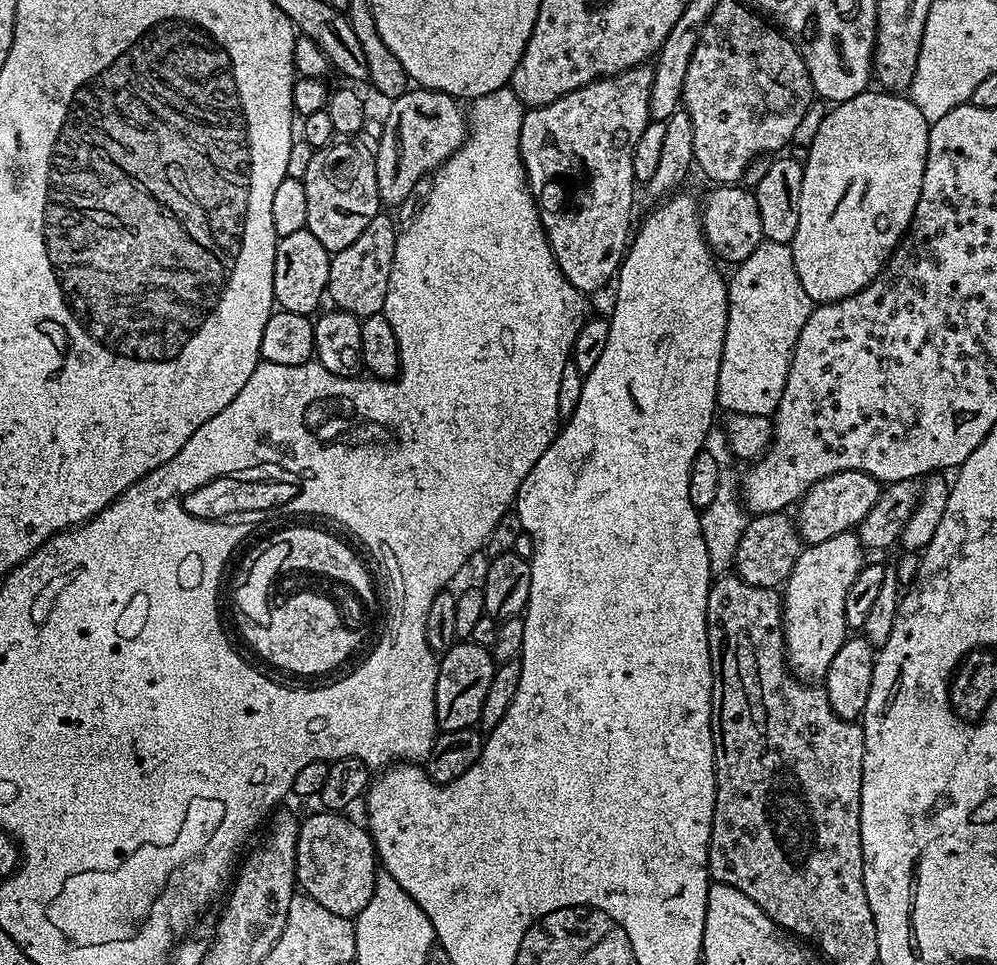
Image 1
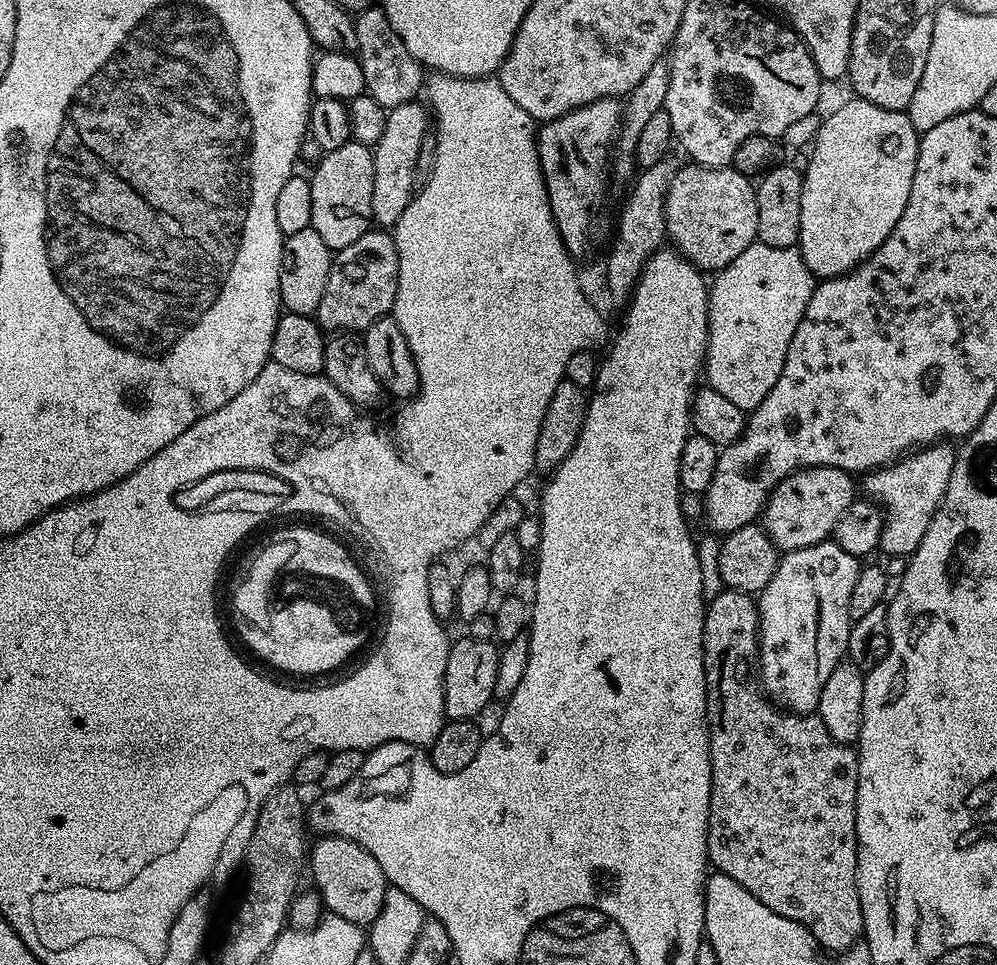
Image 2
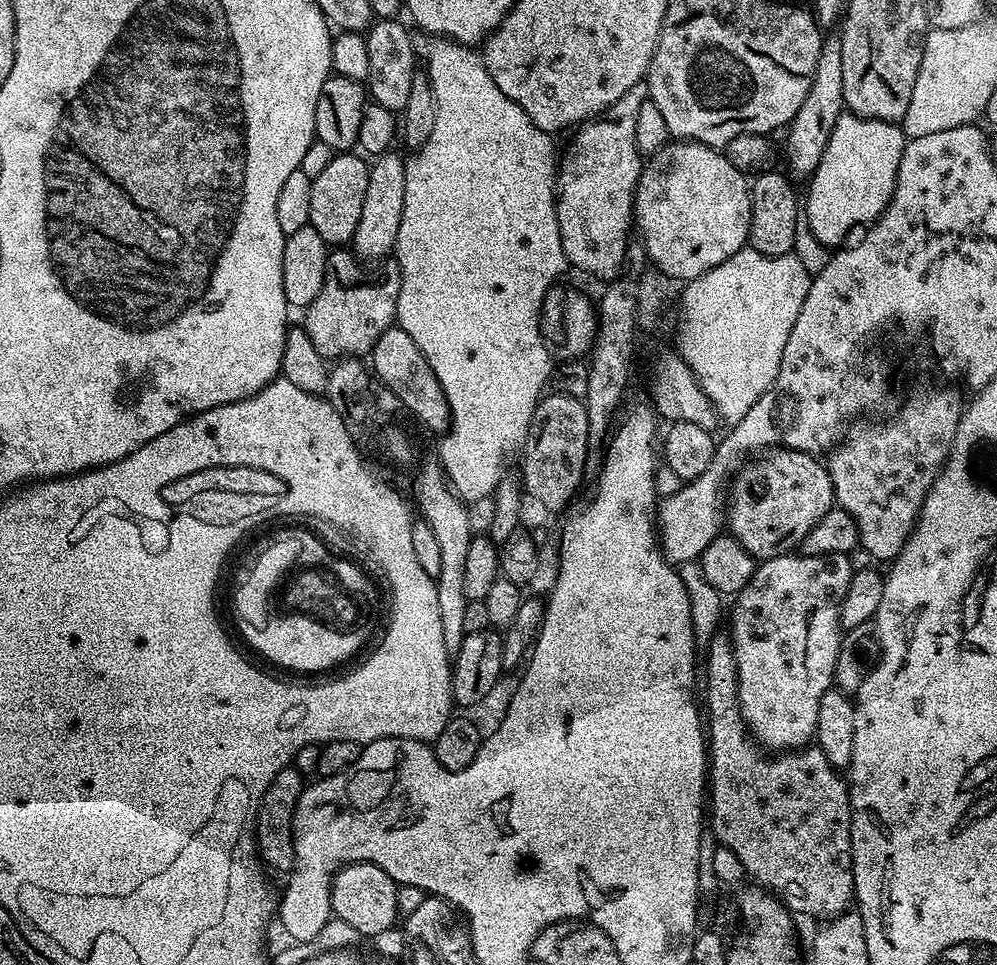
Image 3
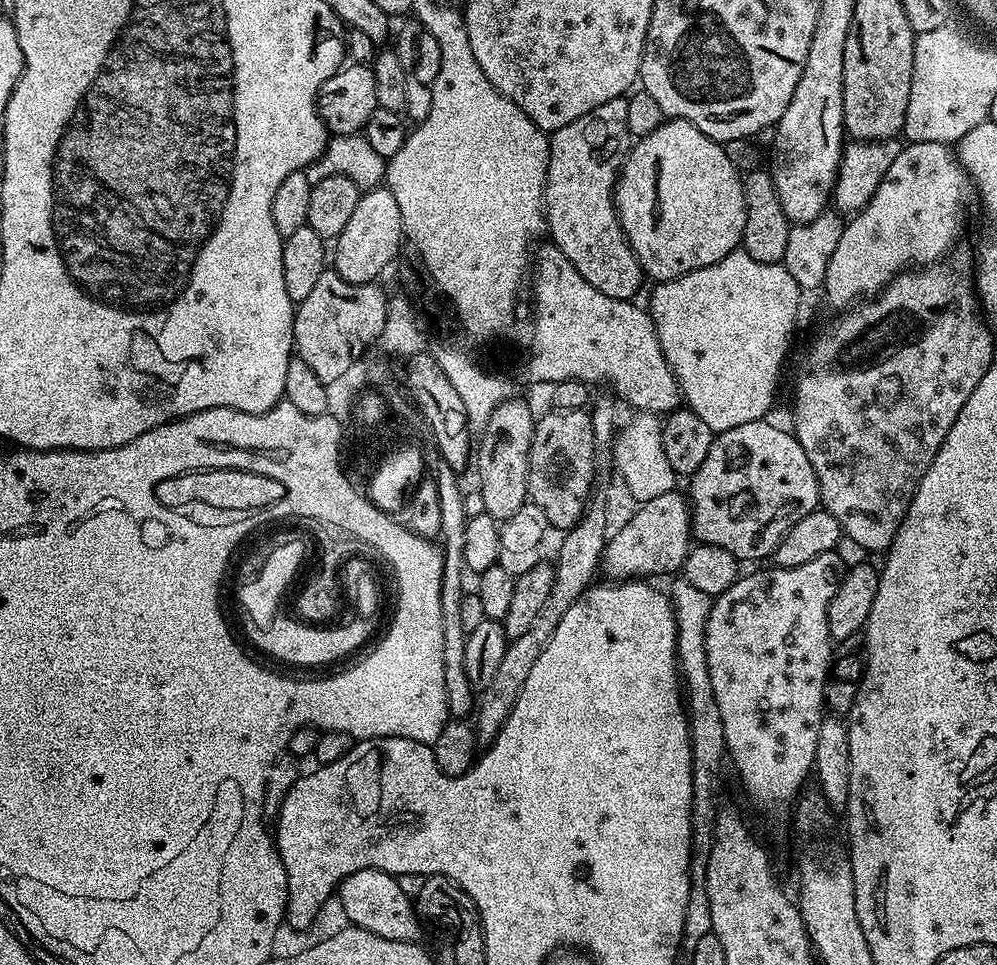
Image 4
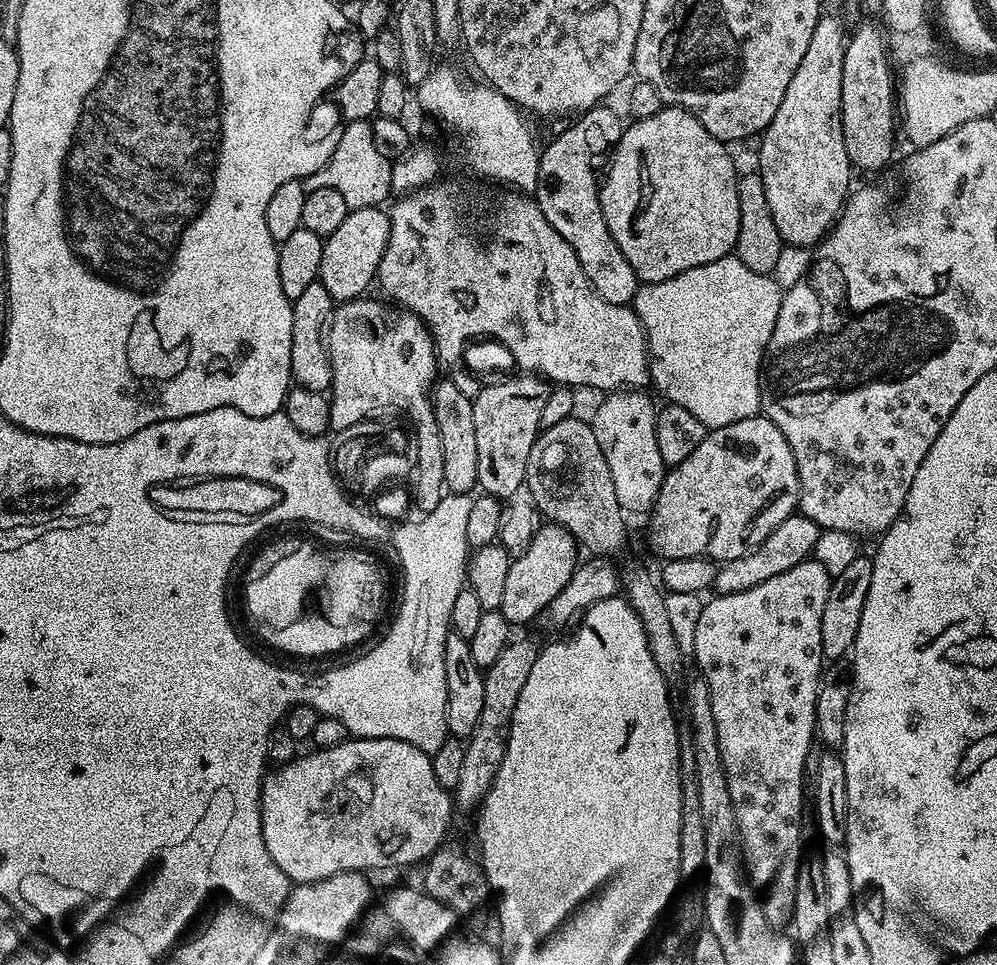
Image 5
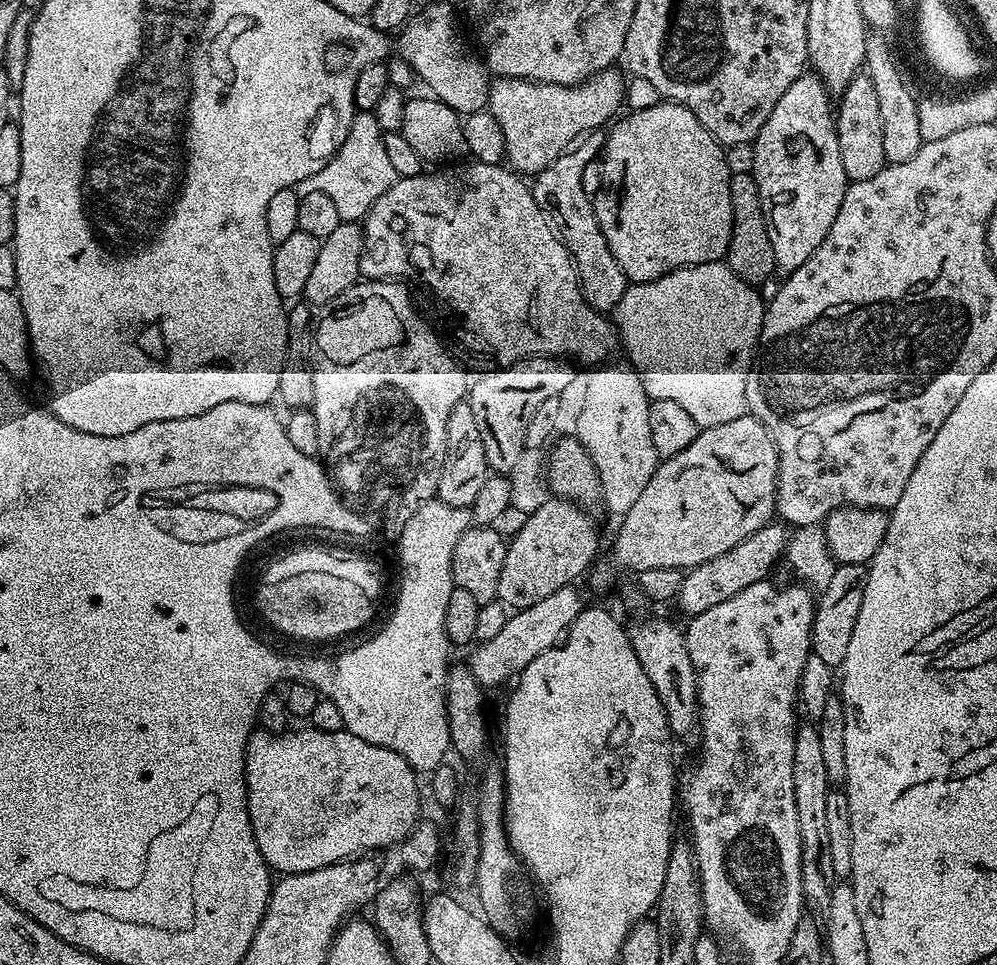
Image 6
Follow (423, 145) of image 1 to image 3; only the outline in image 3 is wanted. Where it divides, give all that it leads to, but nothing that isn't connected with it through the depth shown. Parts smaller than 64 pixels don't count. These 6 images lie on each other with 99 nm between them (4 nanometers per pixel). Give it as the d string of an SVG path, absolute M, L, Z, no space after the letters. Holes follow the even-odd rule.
M389 150L371 161L366 202L362 202L362 218L358 218L358 230L354 230L350 241L351 251L369 262L387 257L395 249L398 226L402 222L402 206L406 194L406 160L403 155L395 156L394 153L395 151Z

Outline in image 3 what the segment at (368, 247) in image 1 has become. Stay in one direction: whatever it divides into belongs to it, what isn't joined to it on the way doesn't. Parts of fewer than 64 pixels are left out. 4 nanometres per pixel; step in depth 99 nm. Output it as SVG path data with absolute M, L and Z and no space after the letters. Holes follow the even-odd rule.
M351 250L329 251L322 290L318 290L318 298L302 312L302 327L310 334L314 350L326 358L360 358L371 353L380 335L396 324L399 289L400 268L395 259L369 262Z

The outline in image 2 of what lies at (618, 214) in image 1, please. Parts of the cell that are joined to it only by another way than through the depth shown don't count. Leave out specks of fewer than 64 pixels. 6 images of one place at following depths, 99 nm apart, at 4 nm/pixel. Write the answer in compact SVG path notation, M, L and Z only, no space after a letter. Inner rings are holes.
M613 98L590 102L539 125L536 145L550 210L562 242L574 258L586 255L600 236L604 199L608 196L610 157L618 140L621 119L621 101Z

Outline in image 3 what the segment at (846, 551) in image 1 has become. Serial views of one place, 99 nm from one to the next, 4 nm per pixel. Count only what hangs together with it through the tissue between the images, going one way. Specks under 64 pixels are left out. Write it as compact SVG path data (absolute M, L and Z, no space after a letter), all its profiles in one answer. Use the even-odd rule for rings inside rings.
M789 554L770 558L757 563L750 582L731 601L730 639L736 659L740 713L753 740L765 750L779 754L813 743L818 726L818 705L822 703L822 694L833 687L834 666L840 653L840 607L854 571L850 561L842 554Z

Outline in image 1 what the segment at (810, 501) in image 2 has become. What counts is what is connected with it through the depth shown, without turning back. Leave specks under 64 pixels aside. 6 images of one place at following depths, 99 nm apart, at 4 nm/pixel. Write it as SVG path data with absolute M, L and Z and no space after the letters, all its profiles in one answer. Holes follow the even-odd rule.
M846 470L838 474L830 474L822 478L822 482L814 482L810 490L795 505L794 519L796 530L805 545L826 542L843 532L850 532L860 525L862 518L870 512L870 506L878 502L881 481L870 474L858 470Z

